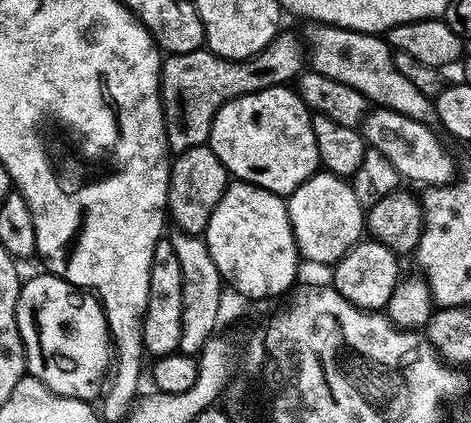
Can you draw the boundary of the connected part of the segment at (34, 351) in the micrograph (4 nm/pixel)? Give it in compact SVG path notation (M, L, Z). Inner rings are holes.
M43 274L44 276L32 276L23 281L20 285L20 297L16 303L16 321L18 322L18 330L20 337L24 343L24 363L26 365L27 375L33 376L35 380L41 380L50 391L58 390L60 396L60 382L58 376L52 378L50 372L46 372L46 364L50 362L48 358L52 356L54 348L60 348L62 352L66 352L72 358L78 358L82 368L88 368L88 374L94 378L88 380L97 380L103 383L105 377L109 375L110 369L114 364L114 345L112 343L112 335L108 332L108 323L104 317L104 306L93 293L83 289L75 288L70 282L66 282L60 276L53 276L51 274ZM78 332L82 336L88 338L66 338L66 334Z

